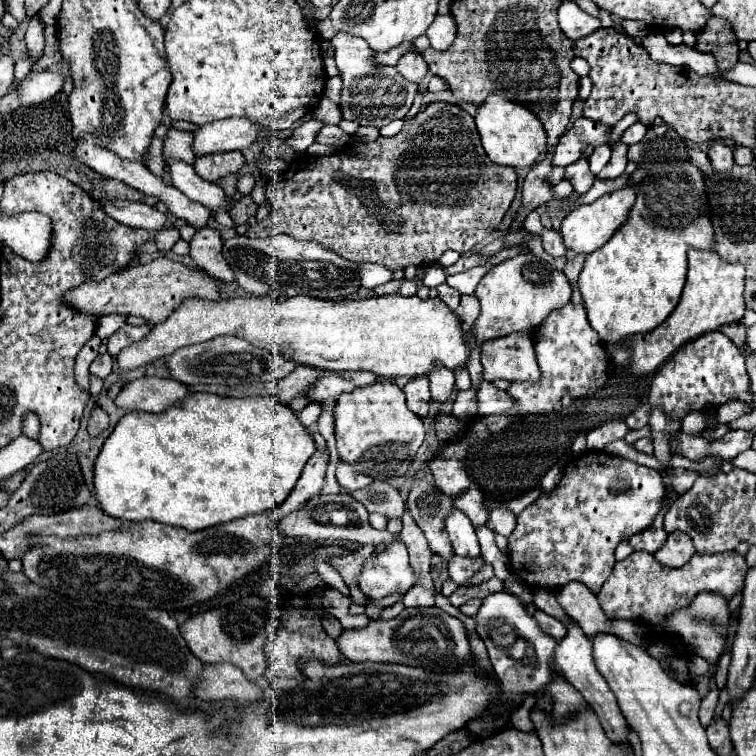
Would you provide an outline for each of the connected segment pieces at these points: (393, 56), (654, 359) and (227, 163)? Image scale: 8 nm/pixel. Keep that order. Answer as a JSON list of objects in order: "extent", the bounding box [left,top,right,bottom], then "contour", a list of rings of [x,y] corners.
[{"extent":[373,43,413,67],"contour":[[[403,43],[403,45],[399,45],[399,47],[395,47],[395,49],[387,51],[387,53],[375,53],[373,59],[375,59],[377,65],[391,65],[391,67],[395,67],[397,61],[399,61],[399,57],[401,57],[405,51],[409,51],[409,47],[413,47],[413,45],[411,45],[411,43]]]},{"extent":[627,251,745,377],"contour":[[[689,251],[689,271],[687,283],[683,287],[681,299],[675,311],[653,331],[631,335],[627,339],[629,347],[629,375],[631,377],[647,377],[653,375],[655,369],[667,361],[681,345],[691,339],[697,339],[703,333],[717,331],[723,325],[739,323],[745,315],[745,301],[743,301],[743,279],[745,267],[739,263],[725,263],[713,251]]]},{"extent":[195,151,245,181],"contour":[[[241,151],[215,153],[215,155],[197,157],[195,173],[205,181],[219,181],[225,175],[237,173],[243,165],[245,165],[245,157]]]}]

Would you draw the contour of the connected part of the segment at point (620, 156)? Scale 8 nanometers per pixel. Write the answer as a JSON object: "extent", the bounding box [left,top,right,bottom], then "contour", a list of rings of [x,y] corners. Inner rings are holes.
{"extent":[597,141,627,179],"contour":[[[615,141],[611,149],[613,149],[613,155],[611,155],[609,163],[603,167],[603,171],[597,175],[599,179],[615,179],[615,177],[619,177],[619,175],[625,171],[625,167],[627,167],[627,147],[625,147],[623,143]]]}

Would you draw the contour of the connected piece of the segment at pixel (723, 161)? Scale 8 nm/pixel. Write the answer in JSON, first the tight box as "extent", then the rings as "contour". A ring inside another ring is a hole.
{"extent":[709,143,735,171],"contour":[[[711,143],[709,147],[709,153],[711,157],[711,163],[713,163],[713,169],[715,171],[729,171],[729,167],[735,165],[735,159],[733,159],[733,149],[729,145],[723,145],[723,143]]]}

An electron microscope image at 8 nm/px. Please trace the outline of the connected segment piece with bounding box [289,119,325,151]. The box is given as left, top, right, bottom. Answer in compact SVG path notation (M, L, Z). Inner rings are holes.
M309 119L309 121L301 123L301 125L293 131L293 135L289 137L289 145L291 145L295 151L307 151L307 147L309 147L311 143L315 143L315 137L317 137L317 133L319 133L319 129L321 129L323 125L325 125L325 123L319 121L319 119Z

